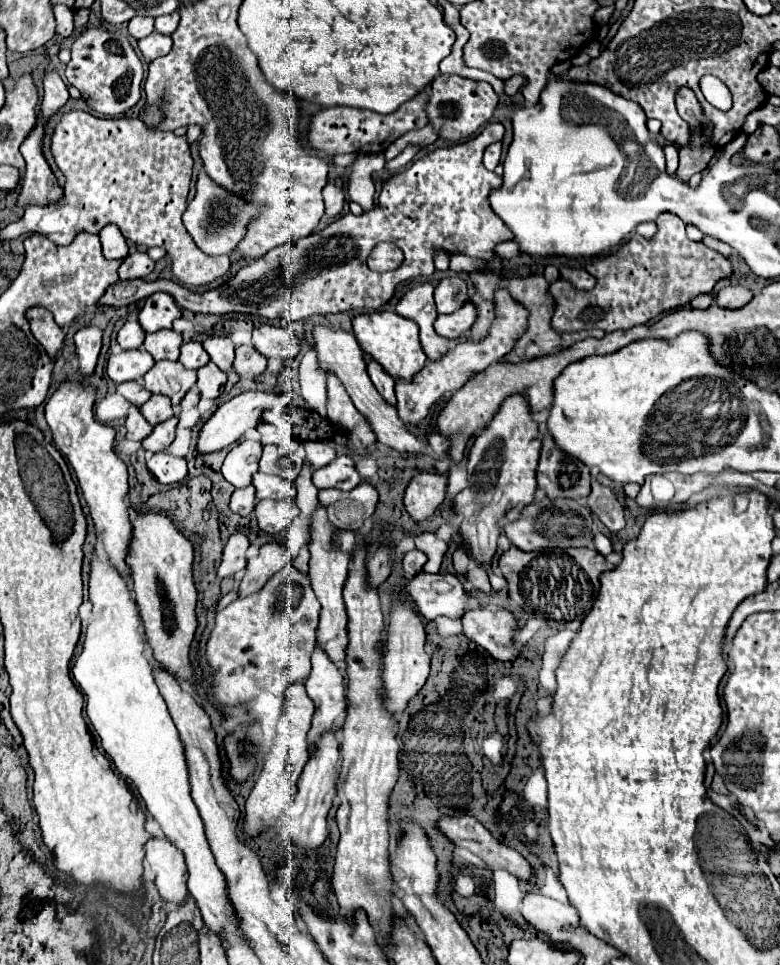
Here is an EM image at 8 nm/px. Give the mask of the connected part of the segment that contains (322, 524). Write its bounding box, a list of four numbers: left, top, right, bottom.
[308,505,350,663]

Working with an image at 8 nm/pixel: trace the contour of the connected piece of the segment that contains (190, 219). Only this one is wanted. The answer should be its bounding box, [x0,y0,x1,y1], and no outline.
[184,169,258,255]

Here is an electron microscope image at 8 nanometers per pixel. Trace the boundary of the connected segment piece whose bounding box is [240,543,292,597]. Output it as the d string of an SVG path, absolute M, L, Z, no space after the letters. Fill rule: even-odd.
M266 543L260 547L260 553L248 559L246 575L240 581L240 597L252 595L266 585L270 575L276 575L282 567L290 563L290 549L282 543Z

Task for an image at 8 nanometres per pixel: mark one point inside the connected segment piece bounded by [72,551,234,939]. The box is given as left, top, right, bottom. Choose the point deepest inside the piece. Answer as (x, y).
(123, 703)

